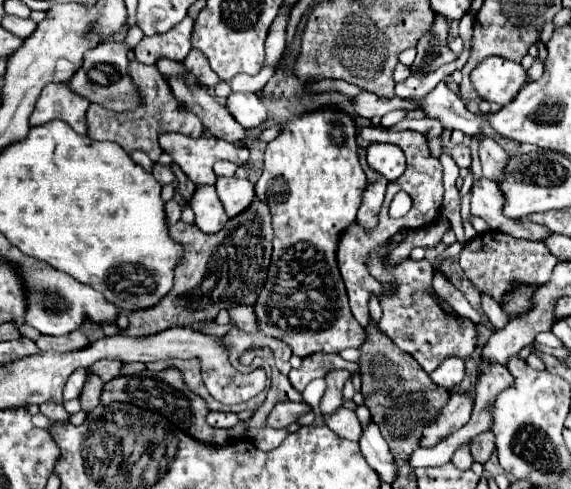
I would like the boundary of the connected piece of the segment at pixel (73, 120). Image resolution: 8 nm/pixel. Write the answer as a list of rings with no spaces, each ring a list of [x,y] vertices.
[[[47,84],[29,118],[29,126],[41,126],[51,120],[63,120],[77,134],[87,134],[87,106],[89,102],[73,94],[65,84]]]

